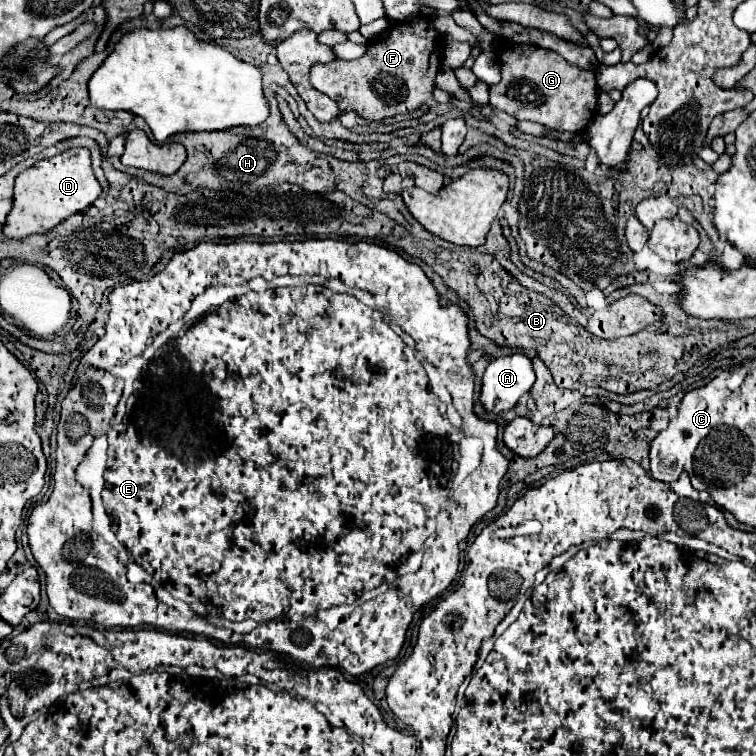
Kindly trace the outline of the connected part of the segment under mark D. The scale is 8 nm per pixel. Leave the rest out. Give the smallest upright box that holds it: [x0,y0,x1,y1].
[4,148,102,238]

